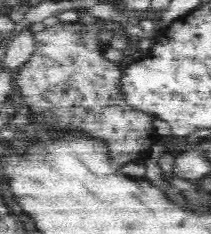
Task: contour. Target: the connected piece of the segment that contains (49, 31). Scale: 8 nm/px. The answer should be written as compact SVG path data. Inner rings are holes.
M59 21L58 24L37 32L34 38L36 46L32 56L24 66L16 70L20 92L26 97L28 104L32 103L30 110L37 116L37 120L47 120L56 127L78 127L92 135L104 137L112 148L112 154L116 154L120 162L148 158L152 144L159 138L153 126L155 117L128 103L123 86L125 70L122 70L120 64L106 58L109 46L102 38L102 28L95 24L82 24L79 21Z

